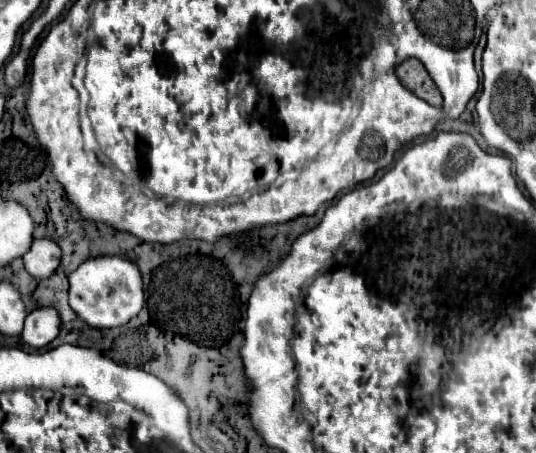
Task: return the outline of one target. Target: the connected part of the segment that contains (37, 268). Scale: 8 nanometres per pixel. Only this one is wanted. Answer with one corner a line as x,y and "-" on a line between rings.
34,239
30,251
22,259
24,269
34,279
48,279
60,265
60,247
50,239

